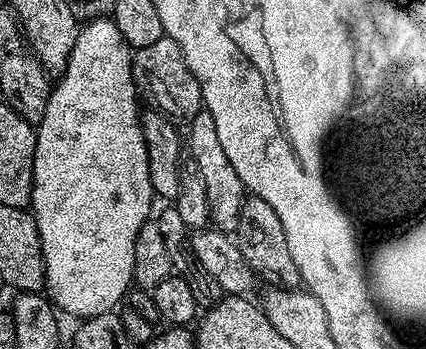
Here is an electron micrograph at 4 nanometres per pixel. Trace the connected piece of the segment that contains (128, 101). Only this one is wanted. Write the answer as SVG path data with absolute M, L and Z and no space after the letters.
M103 17L101 19L91 19L79 30L76 37L76 45L72 49L72 53L68 57L66 62L65 71L61 72L60 78L62 79L53 84L50 96L48 97L48 109L44 109L44 117L36 125L38 136L36 137L36 153L34 154L34 192L30 195L30 201L32 204L32 214L36 225L38 226L38 232L40 233L40 245L42 246L42 256L44 257L44 269L46 270L46 287L48 288L49 298L52 300L55 308L59 312L65 313L67 311L70 315L78 315L77 317L89 317L91 315L99 315L105 311L114 311L117 308L117 303L127 298L128 292L131 290L134 283L134 262L136 261L136 237L138 236L138 230L146 224L151 218L150 206L156 203L156 196L152 189L152 173L150 172L150 150L146 144L146 131L142 127L142 116L140 114L140 106L138 107L138 99L140 103L140 92L137 85L134 84L134 56L132 54L132 48L126 44L124 37L120 33L120 29L114 24L113 18Z

